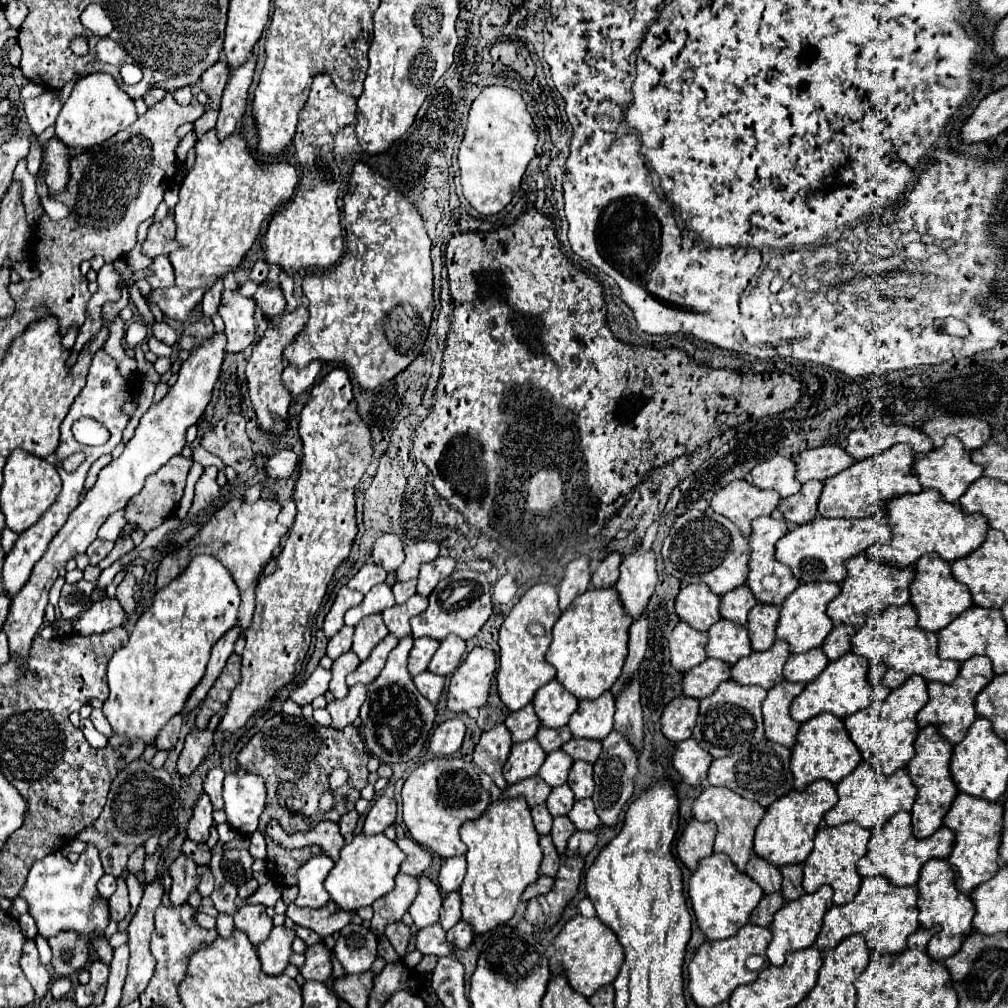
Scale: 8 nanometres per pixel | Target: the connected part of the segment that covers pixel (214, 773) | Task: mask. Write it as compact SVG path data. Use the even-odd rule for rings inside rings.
M211 769L205 777L205 793L211 797L211 803L213 803L213 809L223 809L223 797L221 797L221 789L223 789L223 777L225 773L221 769Z

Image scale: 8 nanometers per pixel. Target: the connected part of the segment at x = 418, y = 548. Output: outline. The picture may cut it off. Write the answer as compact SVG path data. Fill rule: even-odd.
M419 541L415 545L407 545L405 547L405 561L397 569L397 579L399 581L417 579L421 565L425 565L437 557L439 557L439 543L437 541Z

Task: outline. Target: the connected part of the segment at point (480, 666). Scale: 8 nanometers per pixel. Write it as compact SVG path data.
M473 647L467 659L451 675L447 691L447 709L455 713L465 713L471 707L483 707L489 697L495 669L495 653L491 649Z

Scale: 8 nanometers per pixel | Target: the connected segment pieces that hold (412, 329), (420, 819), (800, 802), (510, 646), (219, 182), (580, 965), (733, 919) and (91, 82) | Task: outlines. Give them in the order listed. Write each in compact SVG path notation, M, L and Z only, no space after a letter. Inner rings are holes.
M357 163L347 193L343 197L343 219L347 231L347 251L329 273L309 273L303 279L303 293L309 299L309 321L297 339L285 347L283 359L293 367L311 361L345 363L363 391L373 391L395 379L413 363L427 339L435 301L431 275L431 239L417 209L379 173Z
M437 757L419 765L403 785L403 821L409 837L419 845L447 859L465 855L465 843L459 837L459 827L483 815L489 805L489 793L483 789L475 765L463 757Z
M825 779L813 781L803 791L791 791L789 795L781 797L777 803L767 807L765 817L761 819L755 831L753 851L777 867L791 865L791 863L803 863L813 849L813 837L815 837L817 827L823 823L825 813L833 809L837 801L839 797L837 797L835 785Z
M537 583L537 585L533 585L531 589L525 591L525 595L519 599L519 603L505 617L505 621L499 629L501 653L499 653L497 687L499 687L501 701L511 711L525 707L533 699L535 691L555 677L555 671L545 661L545 653L547 653L547 647L551 645L551 633L549 631L555 625L555 621L559 619L559 615L561 615L561 609L557 605L557 589L549 583ZM531 623L543 625L547 629L547 633L543 637L531 635L529 633Z
M215 129L205 133L195 145L195 165L181 183L179 203L173 209L179 249L169 255L175 271L175 283L167 289L153 289L147 301L155 303L165 317L185 321L203 295L225 273L235 273L241 267L245 253L255 243L263 223L281 207L287 205L299 181L295 167L289 163L261 165L251 155L241 131L235 131L225 141L219 141Z
M573 917L557 935L553 945L555 955L549 959L551 971L563 969L569 979L569 985L585 997L591 997L599 987L613 983L623 963L623 949L617 941L617 935L609 927L605 927L605 923L599 921L599 917Z
M713 853L701 859L697 871L689 879L689 897L697 925L709 941L717 941L735 935L749 921L749 913L757 907L763 893L761 889L757 889L757 885L753 885L753 881L749 881L749 877L733 867L733 861L729 861L729 857L725 857L723 853Z
M93 73L89 77L81 77L67 103L63 105L57 123L55 123L55 135L61 139L61 143L67 149L89 149L101 141L107 141L115 133L127 129L137 119L135 105L123 93L111 75L105 73Z

